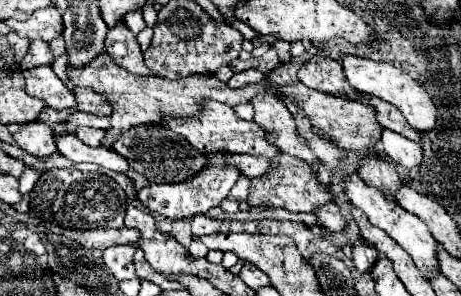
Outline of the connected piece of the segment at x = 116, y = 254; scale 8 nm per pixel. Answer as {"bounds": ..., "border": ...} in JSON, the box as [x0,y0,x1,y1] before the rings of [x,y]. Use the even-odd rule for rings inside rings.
{"bounds":[103,246,137,280],"border":[[[111,246],[103,254],[103,262],[117,280],[133,280],[137,278],[133,268],[133,254],[135,248],[131,246]]]}

